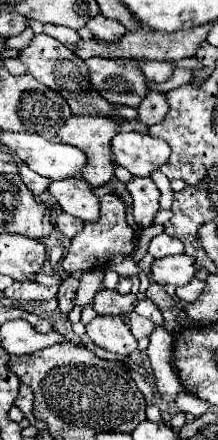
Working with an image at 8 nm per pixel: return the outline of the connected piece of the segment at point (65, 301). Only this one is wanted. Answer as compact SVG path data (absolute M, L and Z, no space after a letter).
M67 274L67 278L63 278L59 292L57 292L57 300L59 300L59 308L63 312L69 312L75 306L75 294L79 288L79 280L71 274Z

